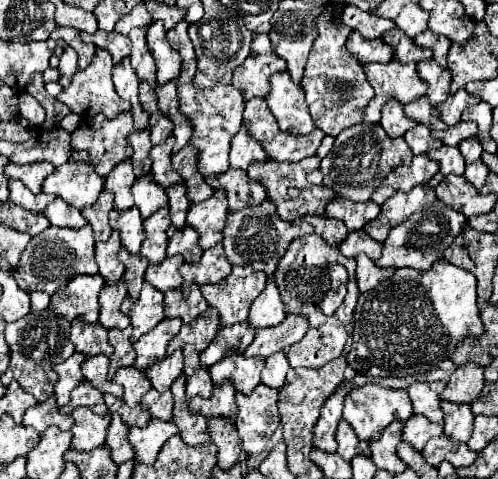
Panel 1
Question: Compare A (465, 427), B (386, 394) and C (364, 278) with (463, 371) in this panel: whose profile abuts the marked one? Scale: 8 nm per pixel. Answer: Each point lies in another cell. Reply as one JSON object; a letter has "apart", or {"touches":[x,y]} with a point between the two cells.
{"A":{"touches":[454,401]},"B":"apart","C":"apart"}

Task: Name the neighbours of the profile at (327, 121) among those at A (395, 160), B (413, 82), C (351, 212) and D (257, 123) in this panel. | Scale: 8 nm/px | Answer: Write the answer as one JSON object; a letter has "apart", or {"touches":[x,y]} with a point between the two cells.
{"A":{"touches":[348,127]},"B":{"touches":[371,87]},"C":"apart","D":{"touches":[321,130]}}

